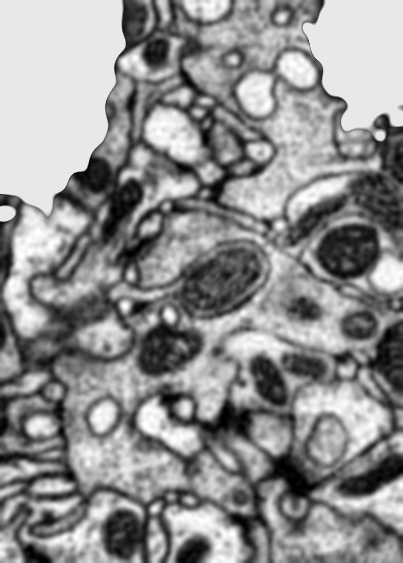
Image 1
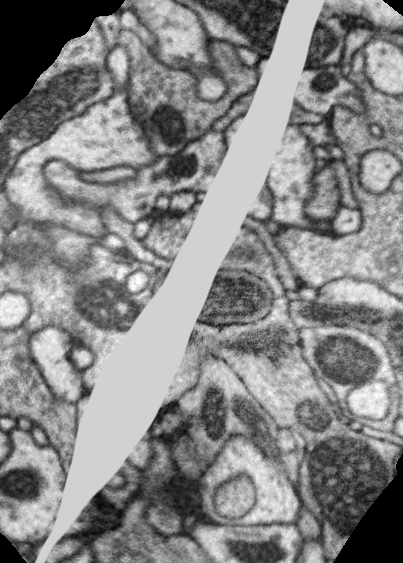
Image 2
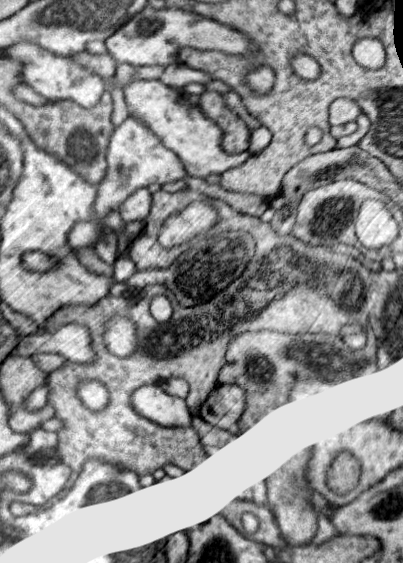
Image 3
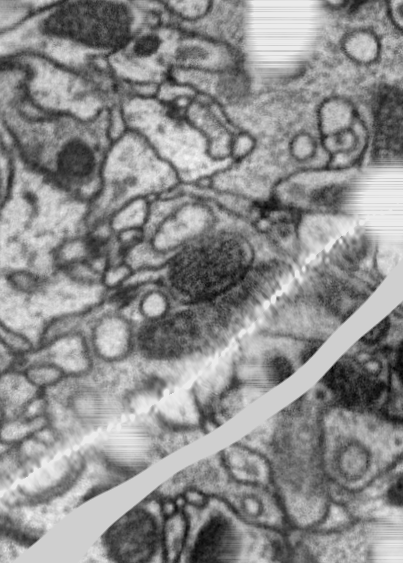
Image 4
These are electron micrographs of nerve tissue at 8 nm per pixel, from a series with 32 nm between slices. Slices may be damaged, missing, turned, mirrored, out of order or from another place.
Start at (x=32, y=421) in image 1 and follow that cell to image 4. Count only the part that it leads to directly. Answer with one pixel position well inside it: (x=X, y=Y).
(x=37, y=407)

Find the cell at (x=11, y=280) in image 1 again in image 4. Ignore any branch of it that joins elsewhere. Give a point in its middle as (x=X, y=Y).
(x=37, y=218)

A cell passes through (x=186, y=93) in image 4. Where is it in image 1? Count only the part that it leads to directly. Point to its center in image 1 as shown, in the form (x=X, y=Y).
(x=183, y=97)

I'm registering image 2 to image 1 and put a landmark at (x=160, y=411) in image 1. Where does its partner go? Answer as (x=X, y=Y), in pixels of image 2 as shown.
(x=57, y=346)

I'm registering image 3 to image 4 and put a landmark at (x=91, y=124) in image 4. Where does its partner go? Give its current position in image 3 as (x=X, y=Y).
(x=94, y=109)

